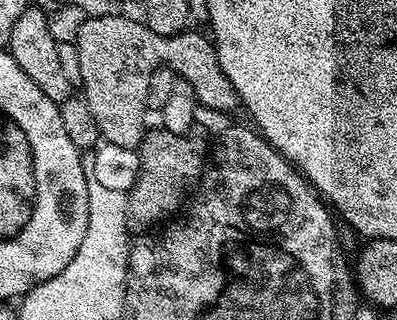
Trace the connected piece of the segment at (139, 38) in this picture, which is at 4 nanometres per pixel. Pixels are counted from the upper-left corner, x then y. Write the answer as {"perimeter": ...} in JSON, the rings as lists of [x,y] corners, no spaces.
{"perimeter":[[[90,17],[78,26],[78,54],[80,55],[80,71],[77,80],[82,80],[81,96],[92,113],[96,127],[101,133],[101,140],[117,143],[120,147],[137,150],[142,138],[148,132],[146,113],[148,114],[148,98],[150,95],[150,77],[155,71],[156,63],[169,63],[180,74],[181,80],[187,81],[194,88],[197,102],[208,109],[219,109],[224,115],[230,115],[240,102],[232,83],[224,75],[220,61],[214,50],[213,40],[209,36],[201,37],[198,33],[183,31],[175,37],[161,37],[156,31],[148,28],[145,20],[133,21],[130,17]]]}

